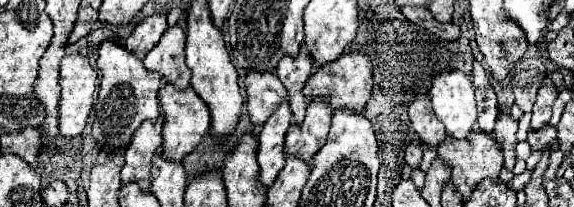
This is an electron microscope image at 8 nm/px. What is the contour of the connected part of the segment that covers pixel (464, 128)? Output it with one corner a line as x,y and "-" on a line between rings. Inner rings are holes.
463,71
441,73
433,79
431,103
447,133
465,139
477,121
473,83

